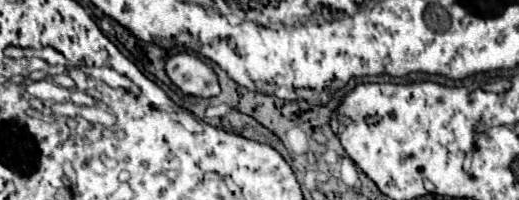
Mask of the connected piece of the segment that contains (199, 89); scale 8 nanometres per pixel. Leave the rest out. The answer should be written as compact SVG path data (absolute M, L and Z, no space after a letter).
M179 52L167 58L165 72L171 82L185 94L211 98L219 94L219 80L211 66L207 66L201 58Z

